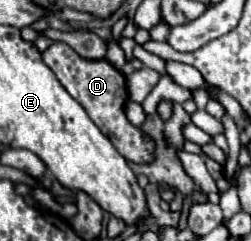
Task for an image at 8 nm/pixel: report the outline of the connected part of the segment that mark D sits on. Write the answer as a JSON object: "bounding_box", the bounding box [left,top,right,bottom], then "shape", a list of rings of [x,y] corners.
{"bounding_box":[44,42,152,162],"shape":[[[54,42],[44,54],[44,64],[56,74],[58,82],[64,86],[64,90],[82,104],[90,120],[100,128],[100,132],[114,142],[114,148],[126,156],[132,162],[150,162],[152,156],[152,142],[136,128],[132,126],[124,116],[124,102],[128,100],[124,76],[108,62],[108,60],[84,60],[80,58],[68,44]]]}

